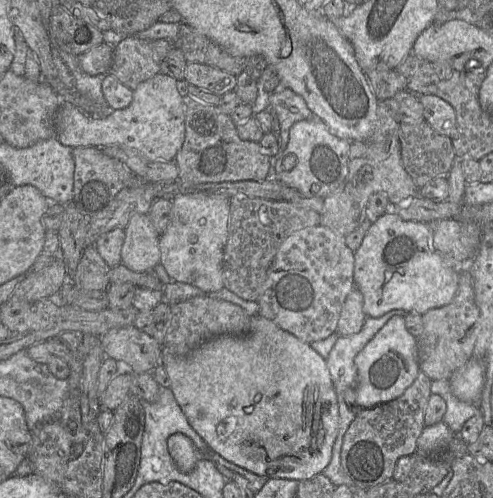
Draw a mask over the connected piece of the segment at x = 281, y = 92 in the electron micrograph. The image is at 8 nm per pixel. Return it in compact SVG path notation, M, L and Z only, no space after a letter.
M282 85L268 95L268 104L275 111L280 124L280 145L278 153L271 157L271 167L267 177L267 179L275 179L274 166L288 144L291 126L314 115L301 95Z

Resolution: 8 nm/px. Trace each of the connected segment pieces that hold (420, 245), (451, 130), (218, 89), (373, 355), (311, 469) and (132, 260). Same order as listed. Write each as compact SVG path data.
M390 208L370 226L360 247L354 252L354 285L363 295L363 311L367 317L378 318L391 310L423 315L428 310L449 304L458 288L459 269L432 246L429 223L403 220Z
M419 95L423 106L425 121L439 134L450 139L456 131L454 108L445 100L435 95Z
M188 62L183 84L198 86L222 96L235 89L237 77L206 64Z
M395 315L356 355L354 362L358 373L354 388L357 408L366 409L387 403L401 396L420 371L417 338L406 329L404 317Z
M261 315L252 316L250 327L246 334L242 336L221 335L214 337L205 341L185 356L171 354L163 345L161 350L161 364L168 374L170 388L189 424L208 446L224 459L268 479L280 478L297 481L308 480L313 476L321 474L330 463L333 445L338 434L339 409L337 395L326 361L310 344L281 329L271 320Z
M134 214L125 228L121 263L134 272L152 271L160 263L160 235L148 214Z

